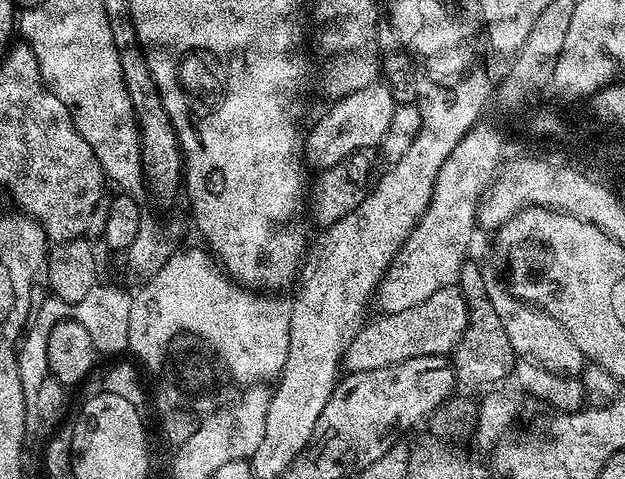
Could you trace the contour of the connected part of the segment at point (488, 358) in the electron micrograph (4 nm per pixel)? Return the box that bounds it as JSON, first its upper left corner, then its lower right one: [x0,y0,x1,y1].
[457,259,517,387]

